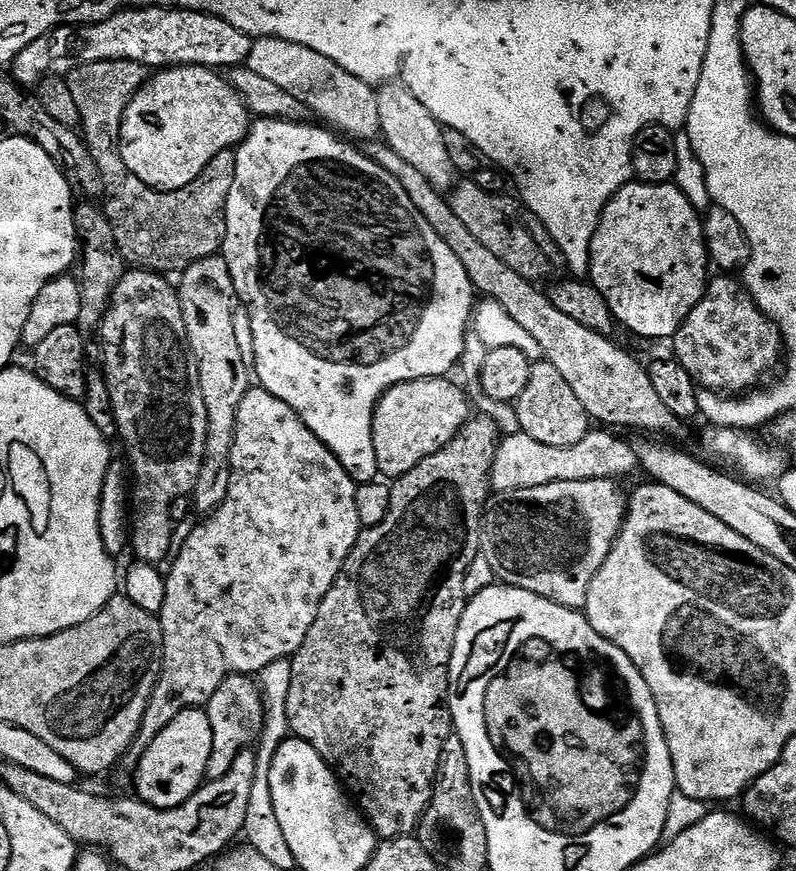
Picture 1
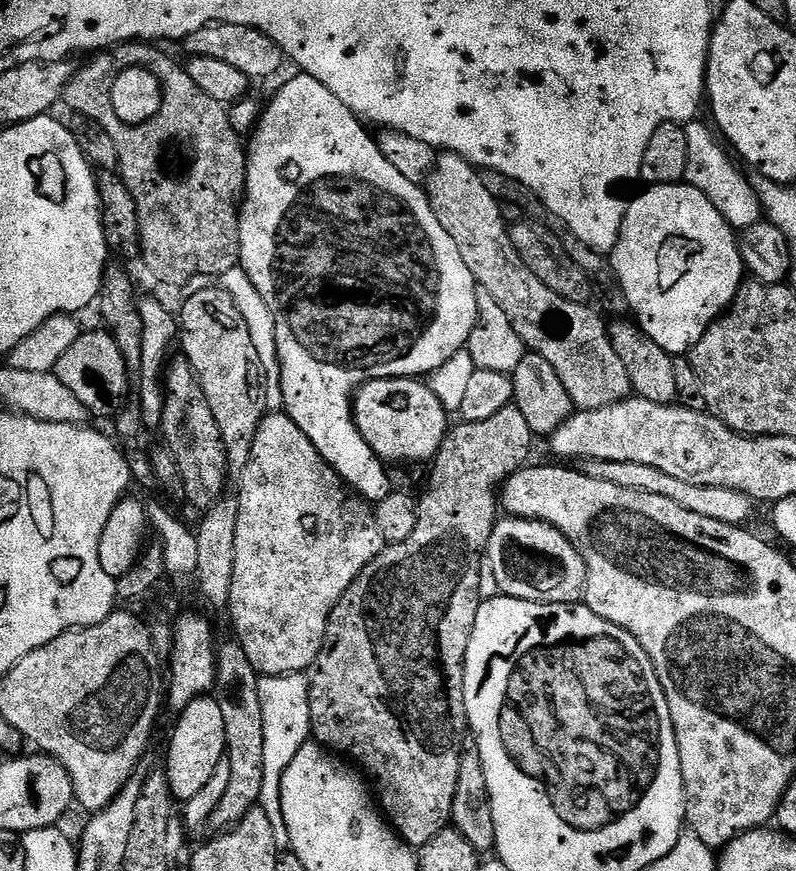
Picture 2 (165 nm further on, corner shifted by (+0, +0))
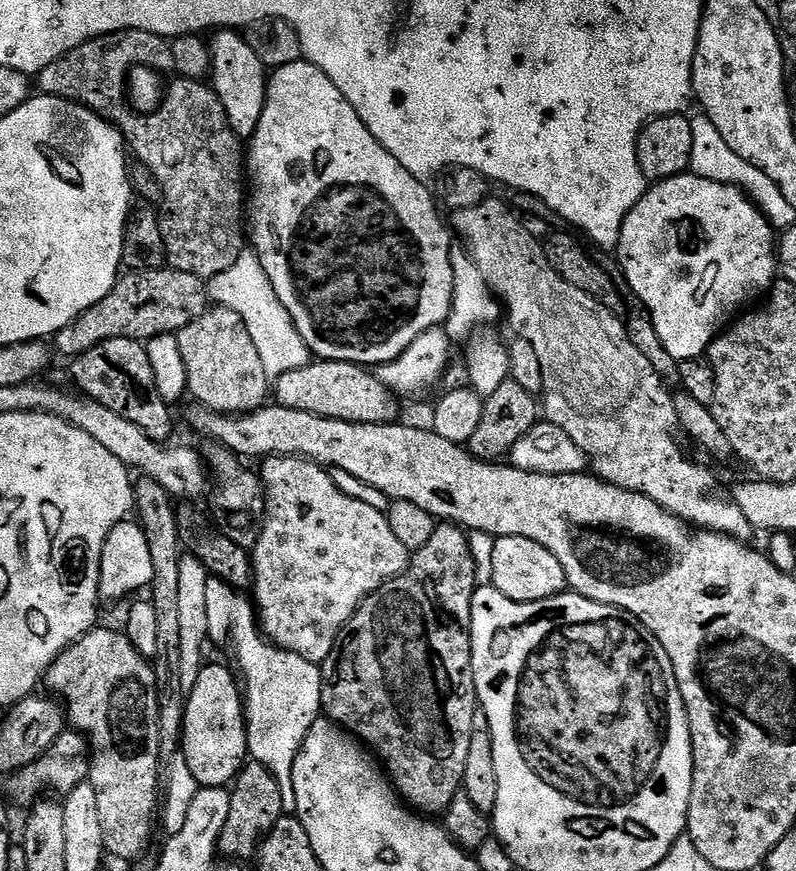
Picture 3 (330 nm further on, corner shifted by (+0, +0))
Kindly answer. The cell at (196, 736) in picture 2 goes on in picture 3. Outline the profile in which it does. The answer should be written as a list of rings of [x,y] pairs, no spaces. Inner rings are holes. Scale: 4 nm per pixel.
[[[205,663],[194,690],[186,696],[182,757],[200,788],[231,785],[249,759],[242,684],[231,670],[224,664]]]

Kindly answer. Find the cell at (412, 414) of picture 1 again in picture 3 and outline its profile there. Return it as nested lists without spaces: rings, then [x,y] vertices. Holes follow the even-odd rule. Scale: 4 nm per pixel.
[[[316,360],[305,368],[276,378],[274,400],[281,408],[302,410],[322,418],[334,418],[352,424],[391,423],[397,419],[399,403],[397,395],[377,380],[367,367],[333,360]]]

